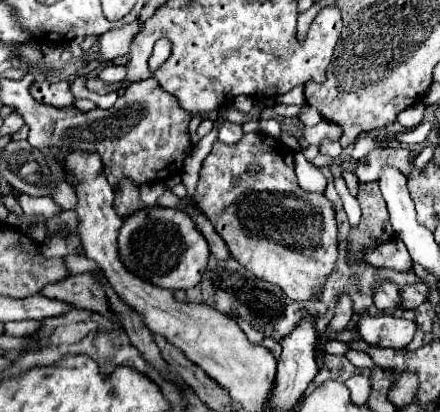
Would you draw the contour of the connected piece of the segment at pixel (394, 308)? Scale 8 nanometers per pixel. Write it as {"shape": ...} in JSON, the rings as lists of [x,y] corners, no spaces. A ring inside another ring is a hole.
{"shape":[[[382,282],[376,290],[374,290],[374,306],[380,312],[402,312],[400,306],[400,290],[394,282]]]}

